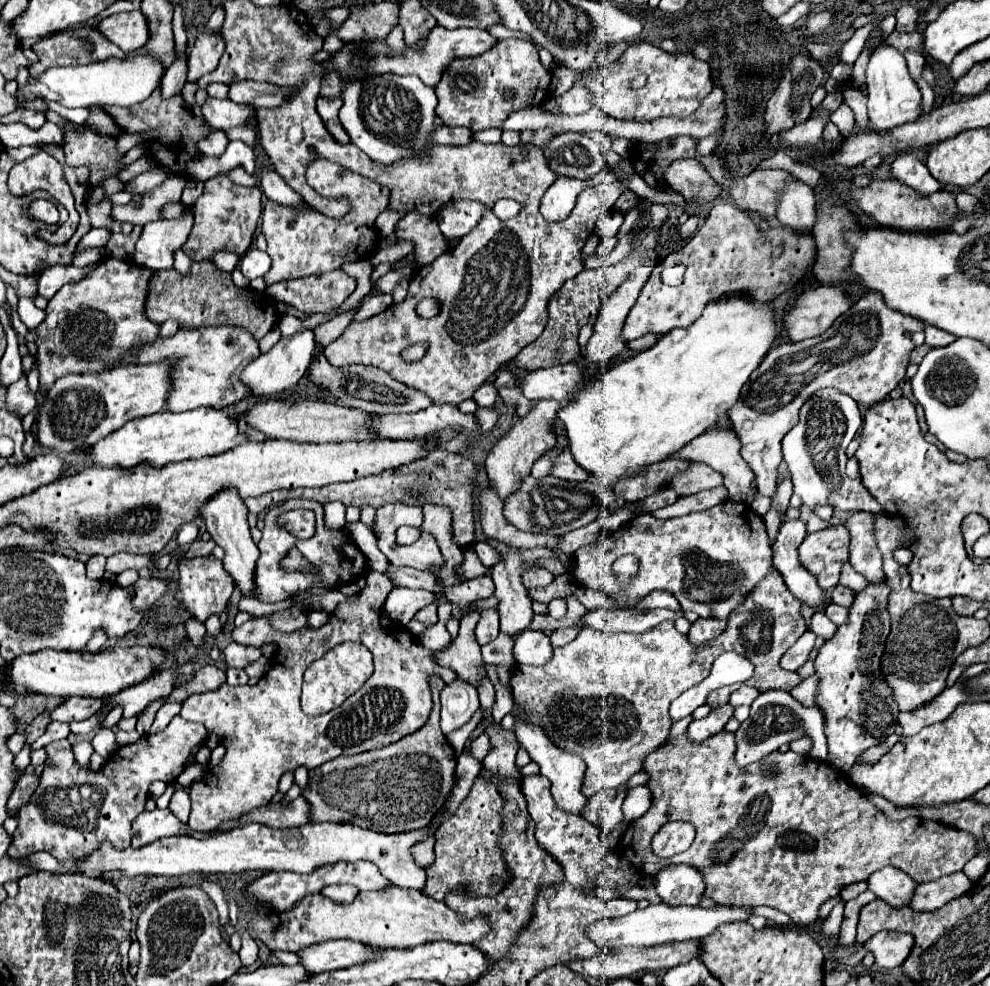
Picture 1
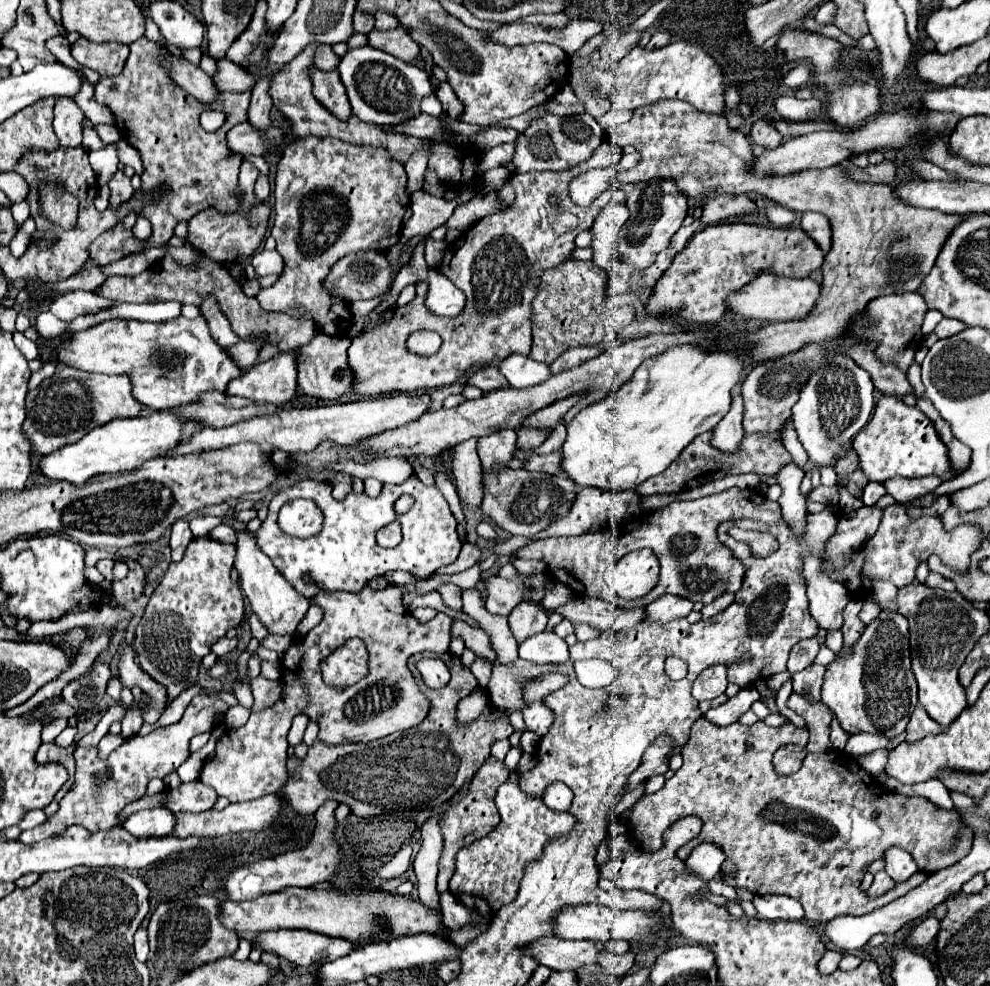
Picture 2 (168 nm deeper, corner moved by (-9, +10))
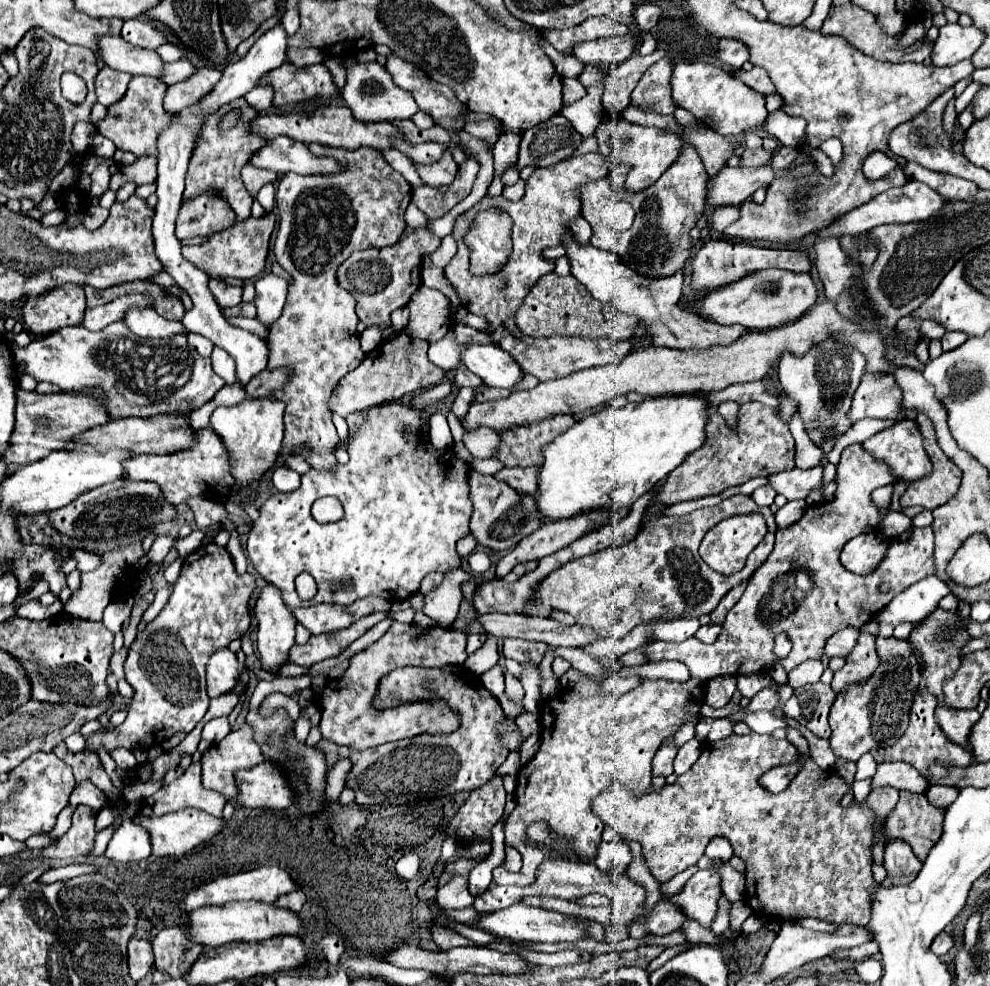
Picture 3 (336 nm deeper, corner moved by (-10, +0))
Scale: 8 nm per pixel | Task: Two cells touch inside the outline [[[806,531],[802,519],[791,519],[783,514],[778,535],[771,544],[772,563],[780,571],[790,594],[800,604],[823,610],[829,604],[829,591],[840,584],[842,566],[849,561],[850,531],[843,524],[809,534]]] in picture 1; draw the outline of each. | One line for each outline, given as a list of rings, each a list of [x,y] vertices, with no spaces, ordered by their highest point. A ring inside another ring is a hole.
[[[783,514],[780,528],[778,528],[778,535],[776,536],[776,540],[771,544],[771,548],[773,549],[772,563],[775,569],[780,571],[790,594],[800,604],[808,605],[812,609],[823,610],[829,604],[829,591],[820,588],[816,577],[802,566],[799,558],[799,548],[807,535],[806,531],[806,523],[802,519],[791,519],[786,514]]]
[[[843,524],[809,533],[799,548],[802,566],[812,573],[821,589],[834,590],[840,584],[842,566],[848,562],[850,531]]]

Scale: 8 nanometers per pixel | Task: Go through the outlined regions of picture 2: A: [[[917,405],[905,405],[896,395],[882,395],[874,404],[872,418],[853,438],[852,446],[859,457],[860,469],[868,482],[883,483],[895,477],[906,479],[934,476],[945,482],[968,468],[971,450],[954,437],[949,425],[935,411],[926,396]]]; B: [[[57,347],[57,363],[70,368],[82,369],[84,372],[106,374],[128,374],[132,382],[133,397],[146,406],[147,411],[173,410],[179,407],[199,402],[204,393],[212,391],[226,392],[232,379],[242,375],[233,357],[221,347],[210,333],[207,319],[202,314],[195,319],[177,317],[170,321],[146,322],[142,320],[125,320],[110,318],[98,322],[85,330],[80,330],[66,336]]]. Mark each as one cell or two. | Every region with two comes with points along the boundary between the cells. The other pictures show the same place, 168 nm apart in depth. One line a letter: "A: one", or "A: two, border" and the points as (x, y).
A: two, border (919, 407), (929, 419), (948, 450), (950, 463), (958, 473)
B: one

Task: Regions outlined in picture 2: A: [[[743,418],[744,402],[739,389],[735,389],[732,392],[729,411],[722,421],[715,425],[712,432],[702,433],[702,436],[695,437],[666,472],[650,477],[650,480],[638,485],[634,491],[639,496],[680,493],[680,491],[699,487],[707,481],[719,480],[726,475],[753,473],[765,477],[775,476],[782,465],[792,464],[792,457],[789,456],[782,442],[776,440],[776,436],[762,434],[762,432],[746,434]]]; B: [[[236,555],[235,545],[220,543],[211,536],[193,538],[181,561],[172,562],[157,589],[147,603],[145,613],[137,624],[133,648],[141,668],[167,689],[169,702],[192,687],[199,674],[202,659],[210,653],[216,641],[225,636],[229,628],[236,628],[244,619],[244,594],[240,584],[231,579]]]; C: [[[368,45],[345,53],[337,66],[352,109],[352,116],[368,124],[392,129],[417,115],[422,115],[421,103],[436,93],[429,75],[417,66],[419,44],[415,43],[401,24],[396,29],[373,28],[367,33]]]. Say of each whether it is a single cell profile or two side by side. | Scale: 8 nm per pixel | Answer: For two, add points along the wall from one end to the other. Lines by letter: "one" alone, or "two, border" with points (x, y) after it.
A: two, border (712, 432), (709, 443), (714, 448), (724, 452), (736, 451), (745, 433)
B: one
C: two, border (368, 45), (380, 48), (408, 63), (415, 64)

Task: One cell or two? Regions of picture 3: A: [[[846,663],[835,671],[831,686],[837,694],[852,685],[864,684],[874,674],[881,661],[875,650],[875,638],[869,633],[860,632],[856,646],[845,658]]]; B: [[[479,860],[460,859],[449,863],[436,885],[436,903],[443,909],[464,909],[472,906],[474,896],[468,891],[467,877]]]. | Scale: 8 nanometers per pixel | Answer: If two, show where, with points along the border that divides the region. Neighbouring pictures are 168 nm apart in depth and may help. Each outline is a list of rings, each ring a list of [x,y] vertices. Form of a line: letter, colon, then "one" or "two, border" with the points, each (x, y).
A: one
B: two, border (466, 878), (460, 874), (454, 874), (445, 882), (439, 884)

